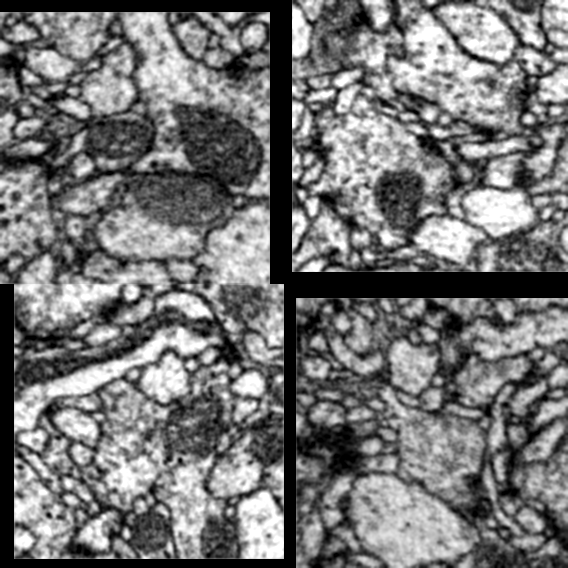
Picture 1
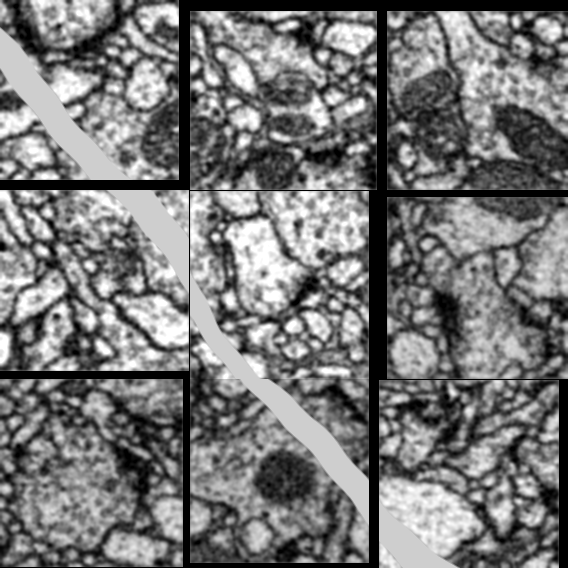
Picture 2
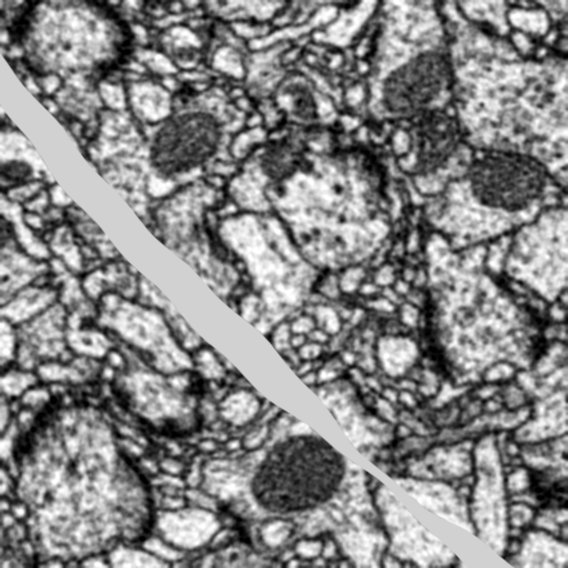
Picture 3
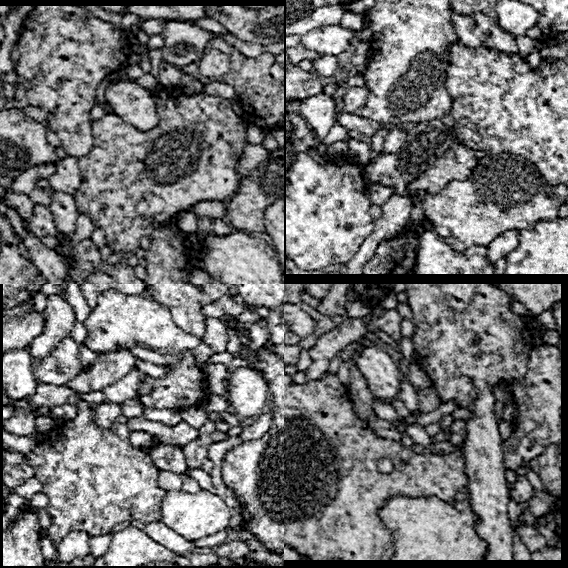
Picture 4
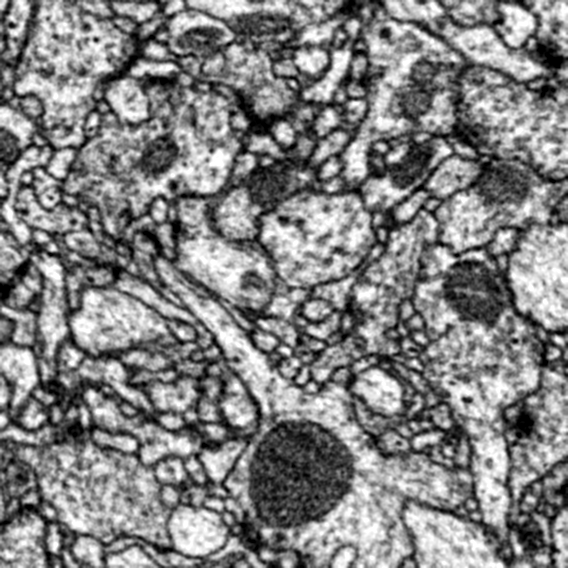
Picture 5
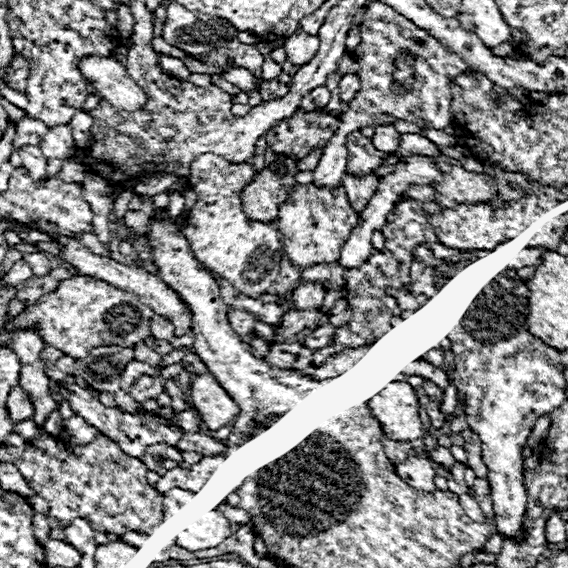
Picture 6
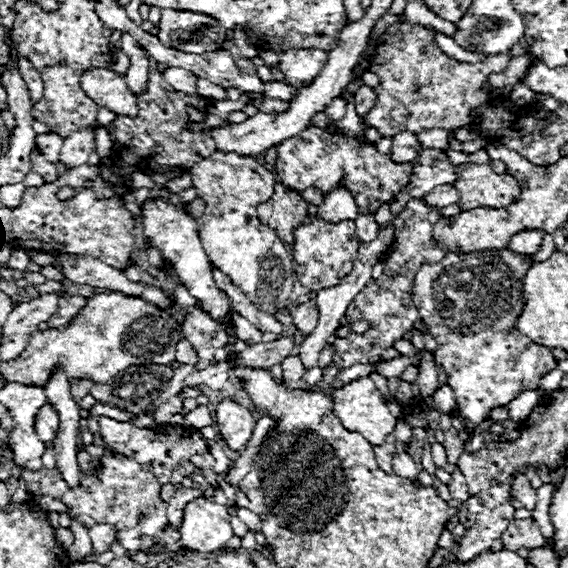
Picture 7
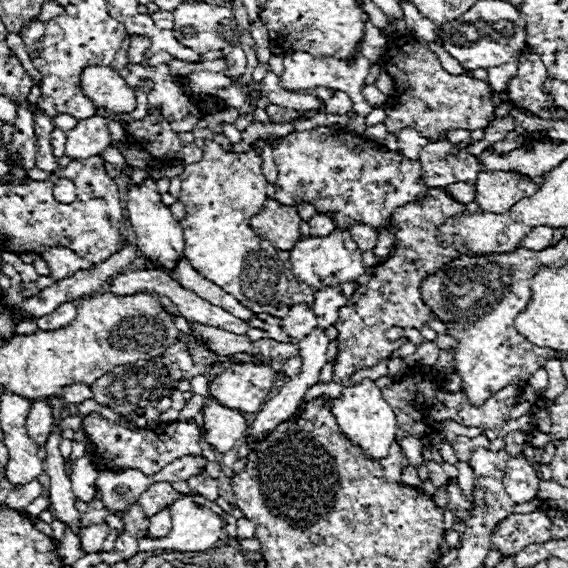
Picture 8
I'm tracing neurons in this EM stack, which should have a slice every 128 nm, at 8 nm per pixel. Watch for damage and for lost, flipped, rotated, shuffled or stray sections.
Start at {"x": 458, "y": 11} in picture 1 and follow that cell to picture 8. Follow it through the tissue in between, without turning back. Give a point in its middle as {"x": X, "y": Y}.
{"x": 111, "y": 331}

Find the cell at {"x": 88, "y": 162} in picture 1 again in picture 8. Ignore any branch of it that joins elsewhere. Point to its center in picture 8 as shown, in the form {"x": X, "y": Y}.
{"x": 410, "y": 141}

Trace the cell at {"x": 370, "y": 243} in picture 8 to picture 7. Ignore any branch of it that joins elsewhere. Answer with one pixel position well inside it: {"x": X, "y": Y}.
{"x": 366, "y": 229}

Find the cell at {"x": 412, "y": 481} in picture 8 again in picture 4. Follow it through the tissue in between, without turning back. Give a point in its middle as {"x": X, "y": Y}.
{"x": 386, "y": 430}

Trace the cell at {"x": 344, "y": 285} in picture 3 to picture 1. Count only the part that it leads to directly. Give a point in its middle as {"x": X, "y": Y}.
{"x": 38, "y": 278}

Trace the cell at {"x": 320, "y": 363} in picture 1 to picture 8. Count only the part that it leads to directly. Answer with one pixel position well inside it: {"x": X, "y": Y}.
{"x": 292, "y": 367}

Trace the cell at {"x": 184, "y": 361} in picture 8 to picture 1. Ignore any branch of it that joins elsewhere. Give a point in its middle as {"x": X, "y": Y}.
{"x": 201, "y": 538}

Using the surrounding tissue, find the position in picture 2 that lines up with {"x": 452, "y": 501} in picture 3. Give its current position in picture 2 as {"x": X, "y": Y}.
{"x": 463, "y": 509}

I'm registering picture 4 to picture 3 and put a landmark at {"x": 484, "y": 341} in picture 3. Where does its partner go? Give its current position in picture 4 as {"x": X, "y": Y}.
{"x": 473, "y": 344}

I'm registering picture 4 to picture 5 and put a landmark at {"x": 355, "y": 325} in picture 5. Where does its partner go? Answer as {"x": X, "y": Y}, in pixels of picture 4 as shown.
{"x": 352, "y": 306}

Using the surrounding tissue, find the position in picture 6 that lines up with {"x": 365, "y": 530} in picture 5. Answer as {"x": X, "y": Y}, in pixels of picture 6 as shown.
{"x": 374, "y": 554}

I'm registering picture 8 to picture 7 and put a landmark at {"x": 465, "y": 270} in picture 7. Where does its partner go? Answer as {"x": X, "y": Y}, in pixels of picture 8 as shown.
{"x": 467, "y": 267}

